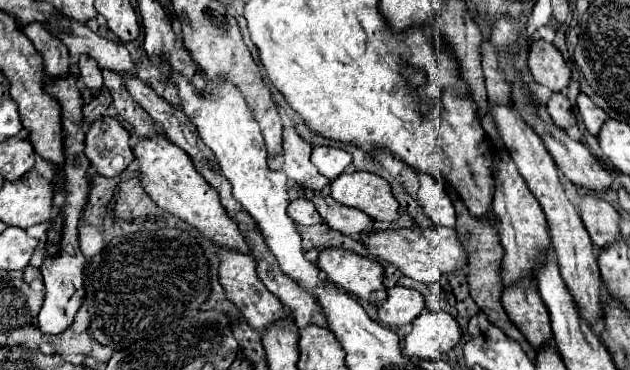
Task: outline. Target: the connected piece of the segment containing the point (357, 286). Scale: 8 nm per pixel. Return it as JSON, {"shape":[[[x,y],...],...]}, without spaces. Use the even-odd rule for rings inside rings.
{"shape":[[[323,249],[317,265],[335,285],[359,299],[371,303],[383,303],[387,299],[387,289],[383,285],[385,271],[375,259],[367,259],[345,249]]]}

